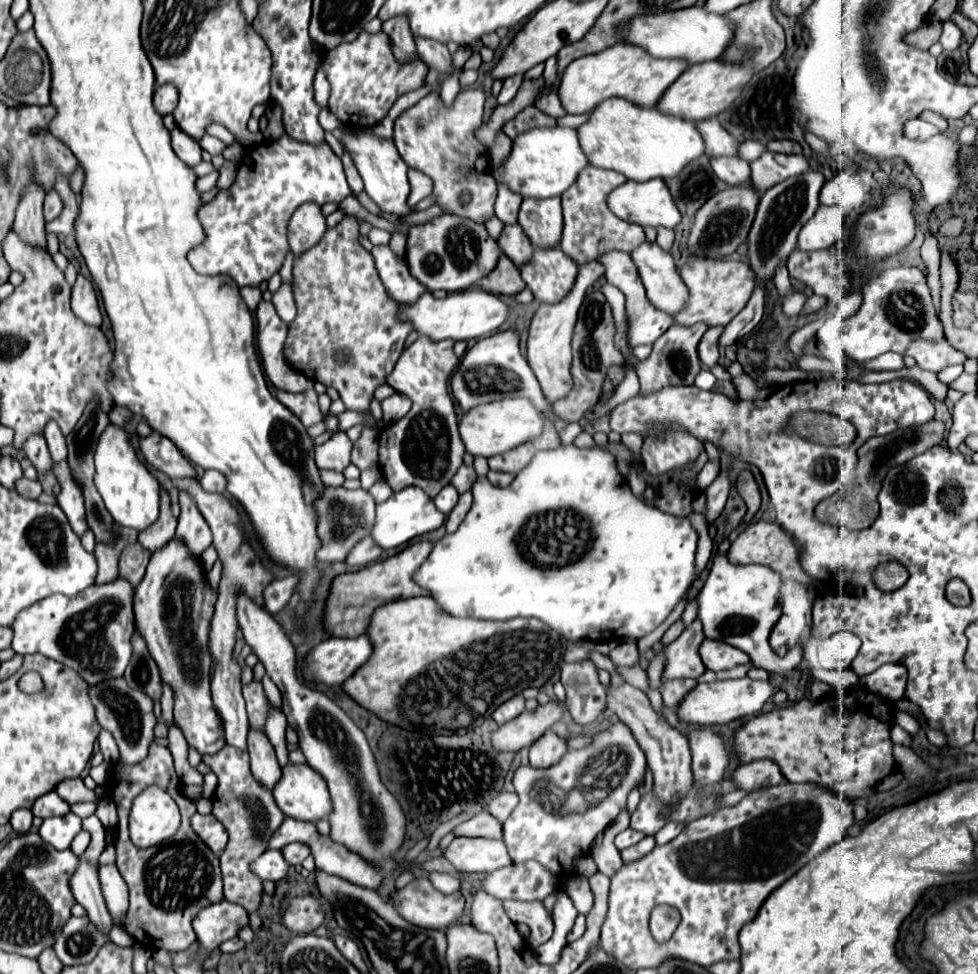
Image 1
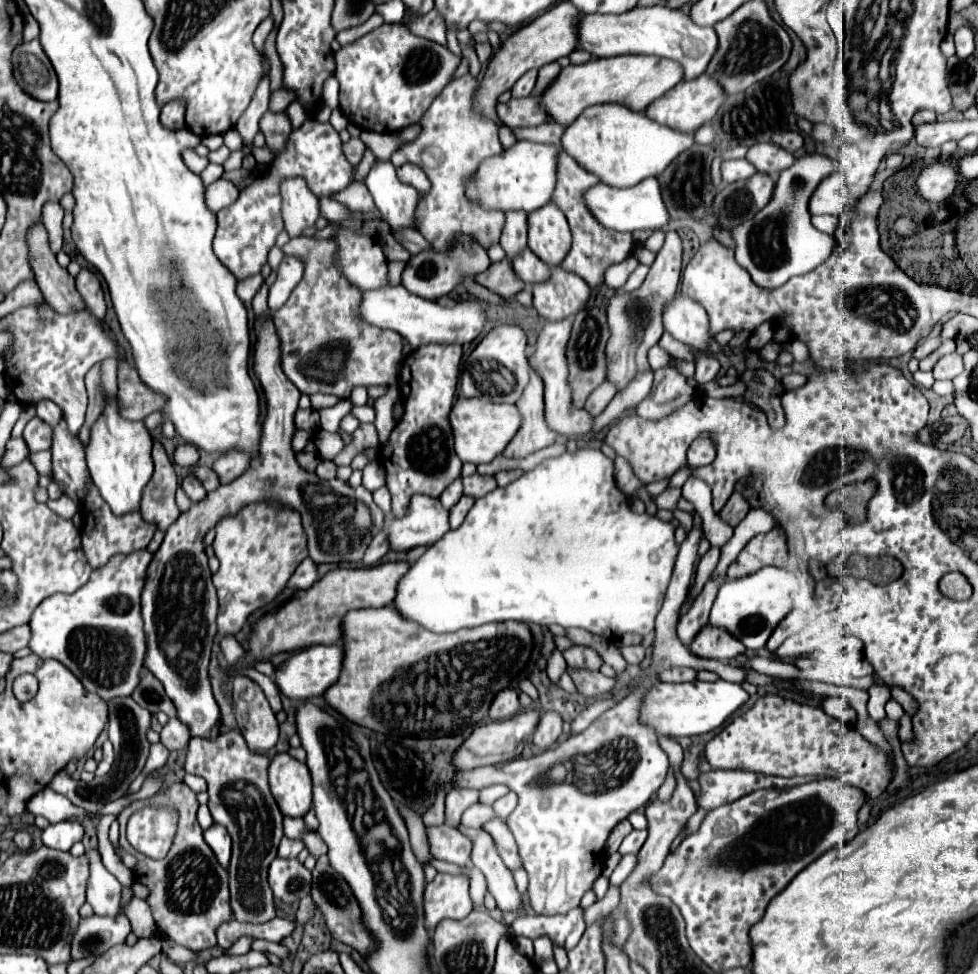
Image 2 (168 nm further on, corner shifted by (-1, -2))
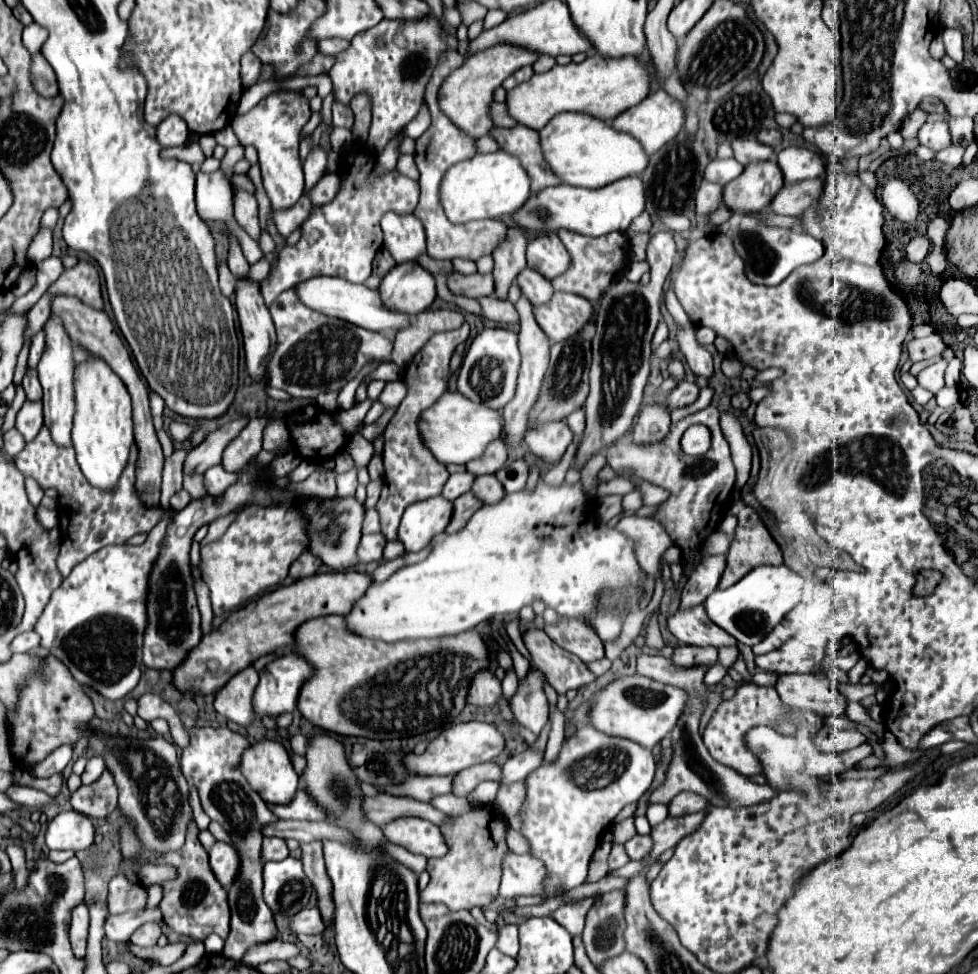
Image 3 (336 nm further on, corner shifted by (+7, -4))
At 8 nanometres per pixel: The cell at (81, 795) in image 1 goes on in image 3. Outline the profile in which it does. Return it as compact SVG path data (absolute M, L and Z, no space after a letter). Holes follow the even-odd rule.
M110 770L88 786L80 786L70 796L70 804L76 812L90 818L106 818L118 806L118 788Z

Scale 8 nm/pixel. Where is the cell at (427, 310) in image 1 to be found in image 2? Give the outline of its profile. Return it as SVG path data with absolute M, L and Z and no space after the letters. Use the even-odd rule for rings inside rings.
M382 286L382 290L362 292L360 316L372 326L398 332L414 350L420 346L436 344L436 342L444 342L444 344L472 342L480 334L486 322L486 316L478 300L466 300L466 302L458 302L452 308L444 308L444 306L438 306L436 302L410 294L404 286Z

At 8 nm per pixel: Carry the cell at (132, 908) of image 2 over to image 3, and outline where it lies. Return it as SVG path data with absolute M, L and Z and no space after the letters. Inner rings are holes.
M116 872L108 884L108 908L110 914L120 912L136 912L146 906L146 892L136 888L122 872Z

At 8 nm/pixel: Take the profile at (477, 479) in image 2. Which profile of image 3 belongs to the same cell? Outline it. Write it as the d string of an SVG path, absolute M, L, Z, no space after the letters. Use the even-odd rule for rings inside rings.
M484 474L484 476L478 476L472 484L472 492L474 496L478 496L478 500L482 500L484 504L494 504L498 502L506 492L502 488L502 484L498 484L496 476L492 474Z

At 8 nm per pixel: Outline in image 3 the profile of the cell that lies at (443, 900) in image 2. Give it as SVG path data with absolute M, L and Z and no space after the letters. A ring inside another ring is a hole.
M482 806L470 814L454 818L454 828L442 828L446 842L450 844L450 852L444 858L428 860L430 884L420 892L420 900L424 904L446 904L452 912L470 910L474 906L488 908L488 904L498 896L500 886L500 862L502 852L508 850L504 842L504 826L506 822L492 806ZM478 852L486 856L486 864L478 860Z

